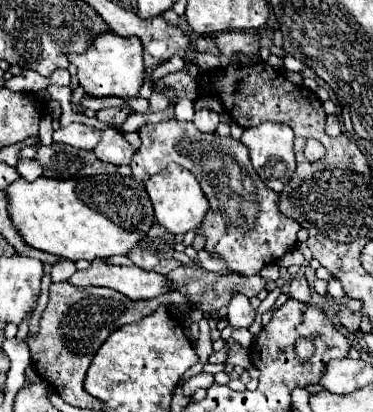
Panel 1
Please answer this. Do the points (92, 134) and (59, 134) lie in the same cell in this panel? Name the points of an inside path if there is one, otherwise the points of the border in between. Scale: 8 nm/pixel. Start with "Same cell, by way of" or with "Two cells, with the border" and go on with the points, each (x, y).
Same cell, by way of (76, 138)

